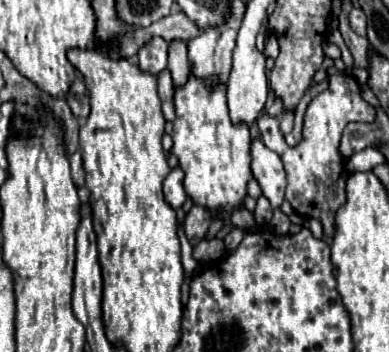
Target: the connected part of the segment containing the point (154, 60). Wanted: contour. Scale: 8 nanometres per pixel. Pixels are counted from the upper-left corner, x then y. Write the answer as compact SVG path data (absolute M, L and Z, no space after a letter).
M152 39L138 51L138 67L144 73L160 75L168 65L168 43L164 39Z

